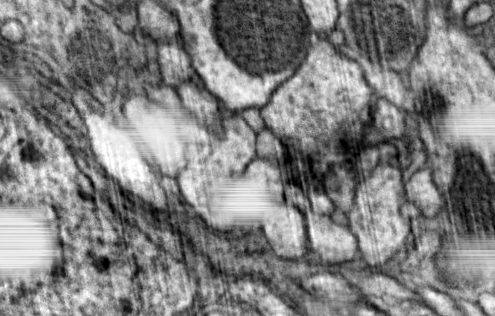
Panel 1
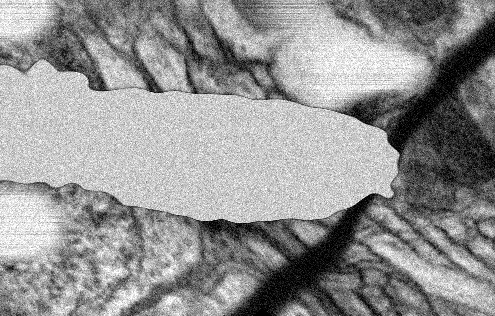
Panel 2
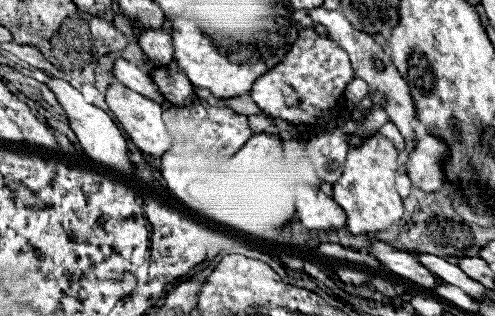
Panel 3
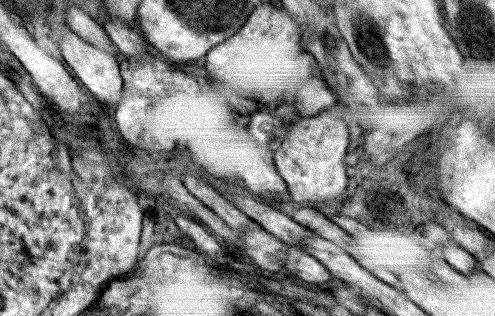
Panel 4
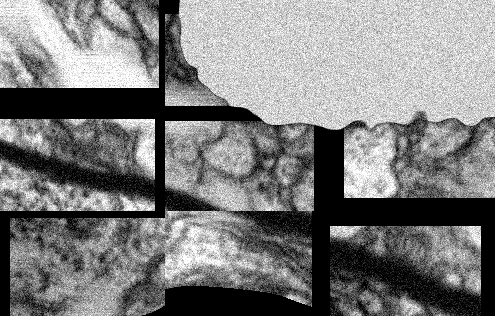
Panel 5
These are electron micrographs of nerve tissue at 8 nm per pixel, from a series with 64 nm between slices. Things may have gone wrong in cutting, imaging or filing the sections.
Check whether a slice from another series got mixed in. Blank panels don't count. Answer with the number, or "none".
none

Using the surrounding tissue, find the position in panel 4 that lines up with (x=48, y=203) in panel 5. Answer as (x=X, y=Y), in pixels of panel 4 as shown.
(x=18, y=224)

